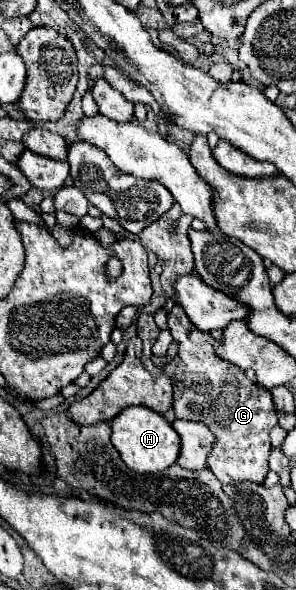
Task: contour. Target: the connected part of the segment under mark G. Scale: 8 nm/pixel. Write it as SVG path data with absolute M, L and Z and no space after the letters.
M174 306L168 314L168 326L178 342L178 356L172 358L166 366L156 366L152 358L152 346L158 340L158 326L152 314L142 312L138 316L138 336L144 342L142 350L142 364L150 370L162 370L172 378L174 384L174 412L180 420L198 420L204 422L216 436L212 454L208 456L208 468L216 474L222 484L236 484L236 482L264 482L270 468L268 458L272 452L270 446L270 430L278 424L276 406L272 402L272 394L262 386L250 382L238 366L216 358L216 348L220 340L212 338L210 332L202 332L192 326L188 316L184 314L182 306Z

